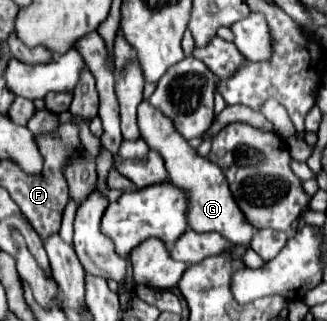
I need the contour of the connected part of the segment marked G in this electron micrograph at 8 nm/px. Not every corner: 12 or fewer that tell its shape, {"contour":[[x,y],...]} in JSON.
{"contour":[[148,101],[140,137],[190,195],[188,225],[250,247],[222,171]]}

